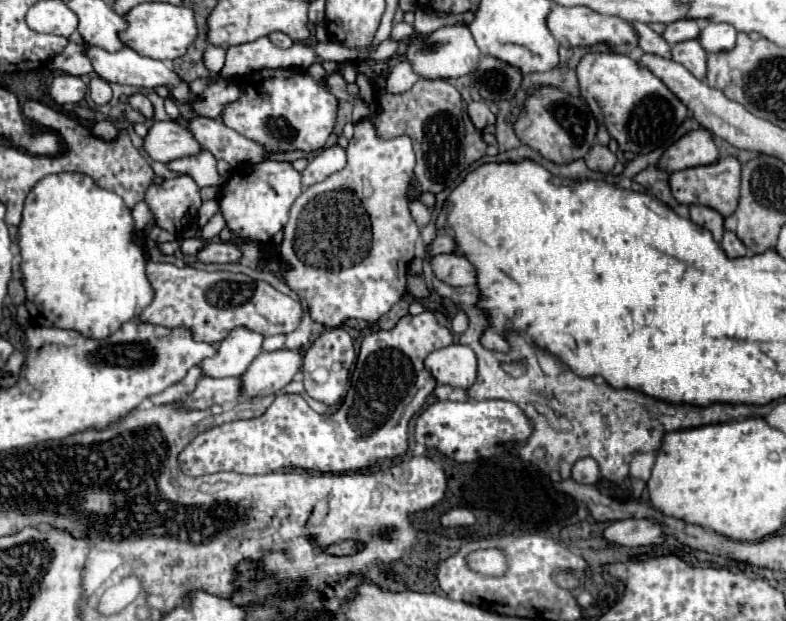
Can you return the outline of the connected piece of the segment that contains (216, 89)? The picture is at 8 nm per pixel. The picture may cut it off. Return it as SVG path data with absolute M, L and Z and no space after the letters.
M218 81L202 93L202 99L196 101L192 105L192 109L202 117L210 117L210 119L218 121L224 111L224 105L238 101L240 95L242 95L242 91L234 81Z

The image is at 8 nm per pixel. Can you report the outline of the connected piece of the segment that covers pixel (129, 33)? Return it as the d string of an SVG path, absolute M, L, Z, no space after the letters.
M142 3L142 5L136 5L126 15L126 21L128 21L128 29L122 33L122 39L126 41L126 45L144 57L152 57L160 61L172 61L186 55L188 47L198 37L194 11L184 5Z

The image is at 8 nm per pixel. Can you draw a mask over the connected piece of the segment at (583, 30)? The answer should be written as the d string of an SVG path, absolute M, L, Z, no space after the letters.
M554 5L548 15L548 29L556 37L556 41L564 47L592 47L598 43L606 43L614 53L624 53L626 57L638 53L638 35L632 29L630 21L624 21L616 15L602 15L584 5L578 7L562 7Z

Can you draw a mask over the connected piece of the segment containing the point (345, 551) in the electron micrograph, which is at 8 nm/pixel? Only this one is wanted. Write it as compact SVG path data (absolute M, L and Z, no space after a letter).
M342 541L340 545L328 547L328 553L332 553L332 555L350 555L350 553L356 553L358 549L360 549L360 545L356 545L354 541Z

